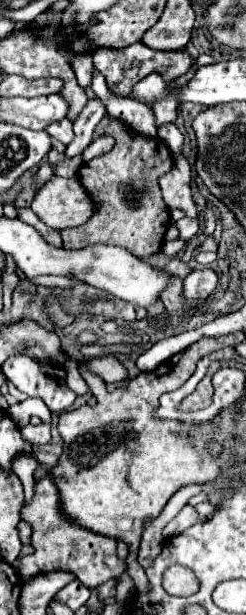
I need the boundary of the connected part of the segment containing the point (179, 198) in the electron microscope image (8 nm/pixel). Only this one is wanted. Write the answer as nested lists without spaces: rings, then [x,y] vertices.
[[[183,156],[175,158],[173,170],[159,178],[159,186],[163,200],[171,210],[179,208],[189,218],[197,218],[197,204],[191,196],[191,166]]]

